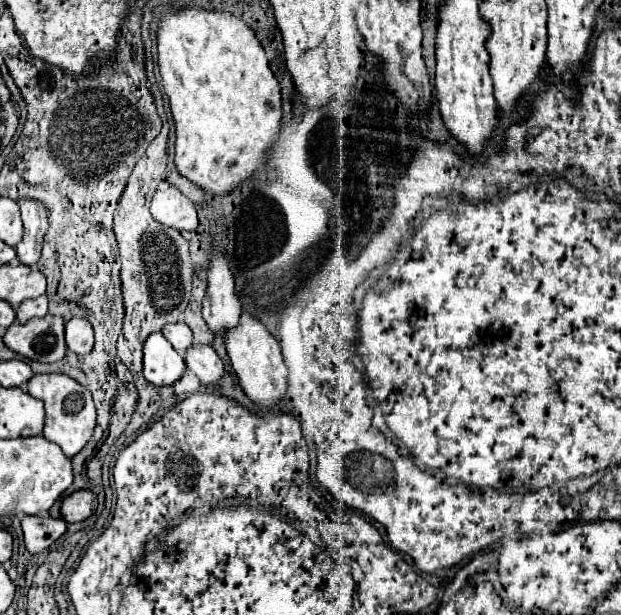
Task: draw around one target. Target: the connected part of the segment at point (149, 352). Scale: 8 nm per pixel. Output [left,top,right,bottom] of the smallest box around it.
[144,332,186,386]

